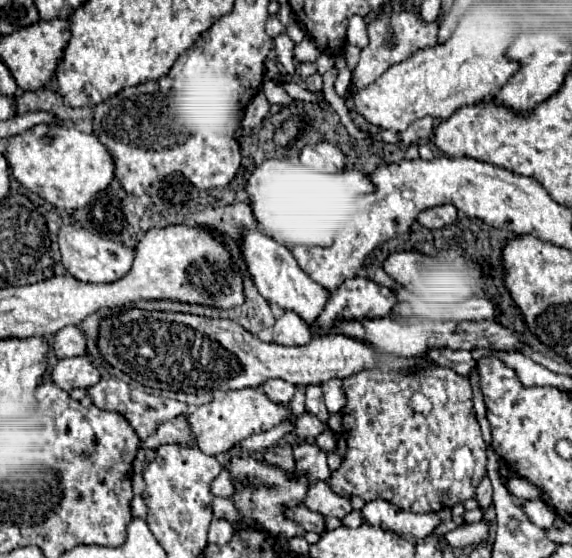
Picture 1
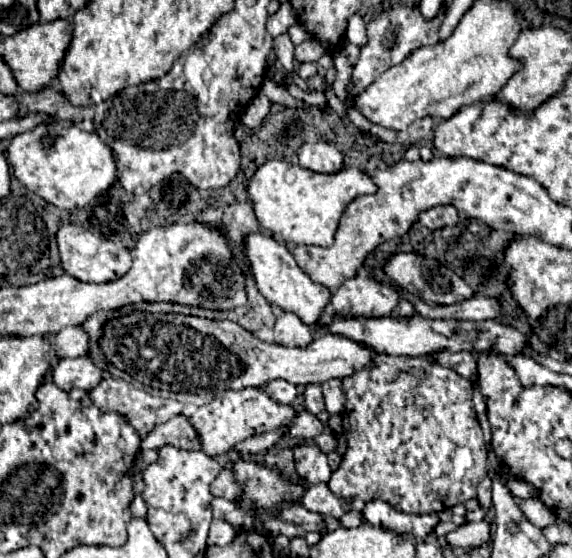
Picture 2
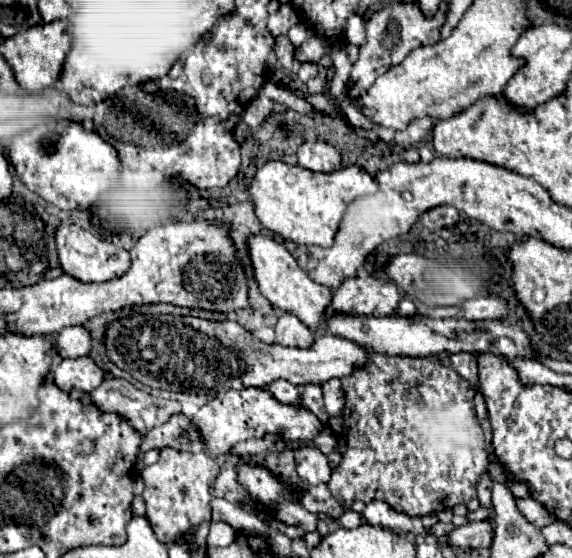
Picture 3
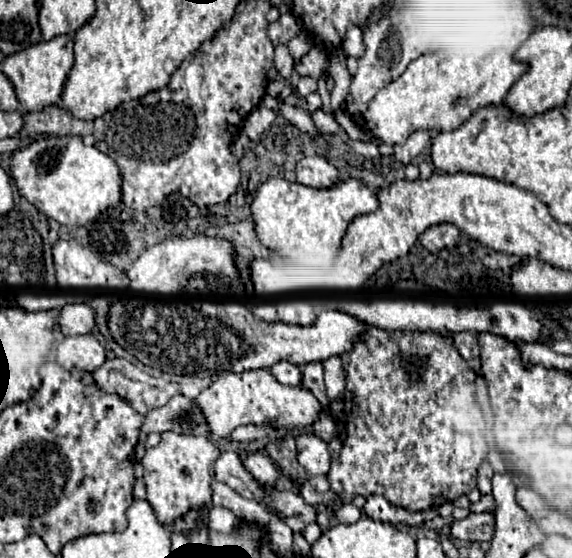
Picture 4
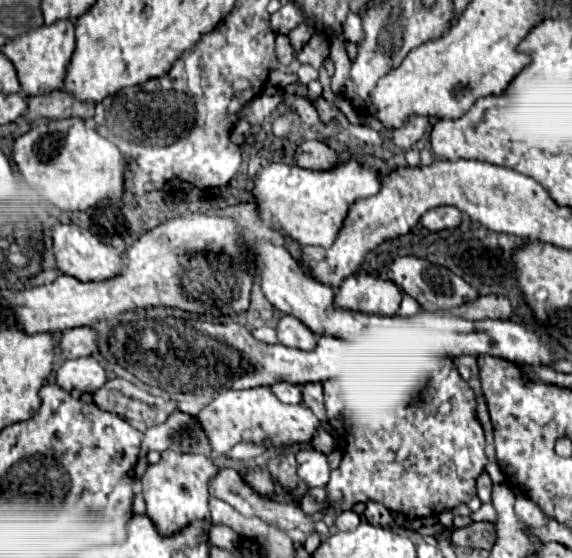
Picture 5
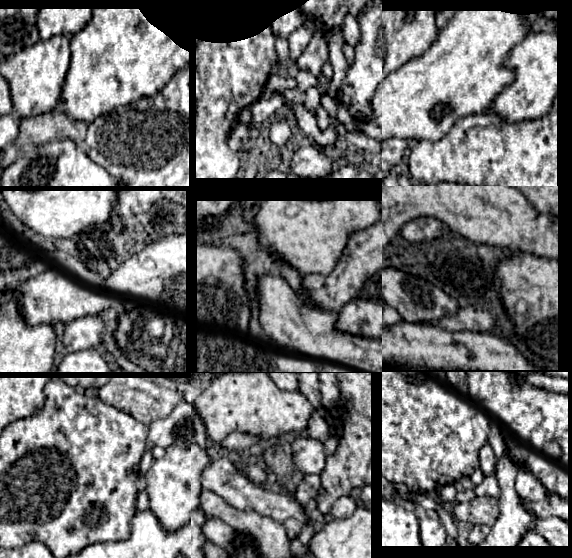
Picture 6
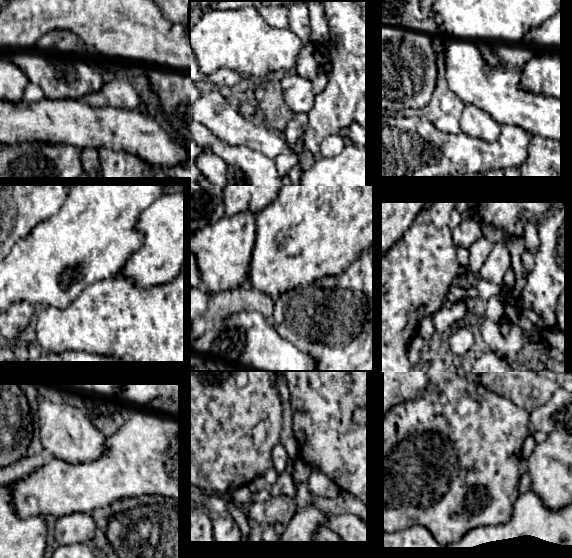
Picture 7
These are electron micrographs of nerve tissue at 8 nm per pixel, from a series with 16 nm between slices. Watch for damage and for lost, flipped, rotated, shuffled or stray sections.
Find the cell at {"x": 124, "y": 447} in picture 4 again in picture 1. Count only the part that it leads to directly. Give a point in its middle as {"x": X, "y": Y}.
{"x": 61, "y": 479}

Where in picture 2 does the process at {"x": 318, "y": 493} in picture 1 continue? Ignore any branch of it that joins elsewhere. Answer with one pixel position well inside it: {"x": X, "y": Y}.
{"x": 319, "y": 499}

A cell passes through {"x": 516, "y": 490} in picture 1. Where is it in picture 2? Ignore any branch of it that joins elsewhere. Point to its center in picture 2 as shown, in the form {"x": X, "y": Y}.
{"x": 519, "y": 488}

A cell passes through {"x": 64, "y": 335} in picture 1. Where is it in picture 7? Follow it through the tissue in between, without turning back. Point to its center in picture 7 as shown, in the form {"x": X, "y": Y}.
{"x": 73, "y": 528}

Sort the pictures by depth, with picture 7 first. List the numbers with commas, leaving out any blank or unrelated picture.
7, 6, 5, 4, 3, 2, 1

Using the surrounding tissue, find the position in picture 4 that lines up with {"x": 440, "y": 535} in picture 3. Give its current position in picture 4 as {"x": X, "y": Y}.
{"x": 440, "y": 529}

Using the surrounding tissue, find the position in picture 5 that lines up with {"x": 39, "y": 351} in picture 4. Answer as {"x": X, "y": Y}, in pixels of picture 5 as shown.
{"x": 38, "y": 374}

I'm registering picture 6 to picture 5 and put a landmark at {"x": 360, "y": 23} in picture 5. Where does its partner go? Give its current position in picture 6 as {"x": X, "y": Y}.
{"x": 359, "y": 26}

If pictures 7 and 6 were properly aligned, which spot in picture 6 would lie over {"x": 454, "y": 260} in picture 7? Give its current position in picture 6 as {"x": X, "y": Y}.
{"x": 274, "y": 49}

